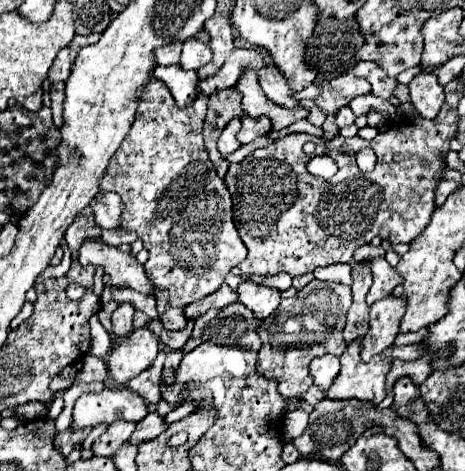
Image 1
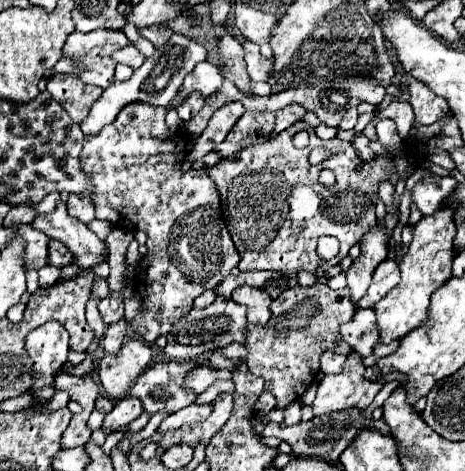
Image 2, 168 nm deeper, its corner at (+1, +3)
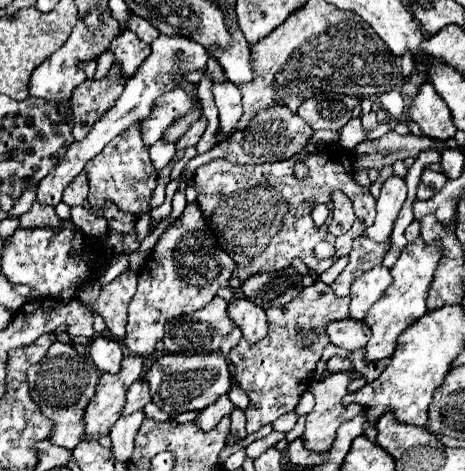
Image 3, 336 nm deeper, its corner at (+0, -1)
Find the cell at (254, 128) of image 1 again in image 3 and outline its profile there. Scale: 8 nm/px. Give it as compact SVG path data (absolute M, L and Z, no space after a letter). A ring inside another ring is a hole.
M273 106L267 108L263 112L259 112L259 116L251 118L245 130L235 132L227 142L217 144L215 148L211 148L205 154L197 154L193 160L189 160L189 164L185 166L185 180L179 184L179 190L185 190L189 186L189 182L193 180L193 174L199 166L217 160L217 158L225 158L233 164L265 164L265 162L281 162L281 160L289 160L291 156L299 154L311 140L313 130L309 128L309 124L293 114L289 108L283 106Z

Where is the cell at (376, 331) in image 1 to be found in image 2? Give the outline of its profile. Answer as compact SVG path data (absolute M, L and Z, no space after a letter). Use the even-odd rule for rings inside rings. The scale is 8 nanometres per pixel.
M374 308L358 310L350 322L342 324L340 332L342 332L344 340L352 346L354 352L358 352L360 356L370 356L374 346L380 342L378 340L380 332L378 332Z

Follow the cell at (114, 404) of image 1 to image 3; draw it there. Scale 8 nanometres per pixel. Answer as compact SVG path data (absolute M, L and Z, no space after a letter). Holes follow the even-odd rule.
M221 352L215 354L165 354L161 356L151 370L145 374L145 380L151 386L151 396L155 404L167 414L195 412L213 404L219 396L227 394L231 388L231 372L227 358Z

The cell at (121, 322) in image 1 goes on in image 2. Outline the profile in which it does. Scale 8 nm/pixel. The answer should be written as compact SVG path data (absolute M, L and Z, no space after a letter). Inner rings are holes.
M122 318L110 326L106 326L104 330L104 338L102 338L102 348L106 354L114 354L120 350L124 338L128 334L128 320Z

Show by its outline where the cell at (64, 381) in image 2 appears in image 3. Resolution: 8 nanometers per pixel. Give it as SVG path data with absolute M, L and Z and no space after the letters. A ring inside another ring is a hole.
M55 342L47 350L47 356L39 364L33 364L27 370L27 382L29 382L31 398L39 404L41 412L49 420L53 420L53 430L51 430L51 436L49 436L51 444L61 446L65 450L73 450L81 442L81 436L83 436L83 422L81 422L83 420L83 408L87 408L87 400L91 400L91 396L95 394L97 380L99 380L99 372L95 368L95 364L91 364L91 358L81 356L71 344L61 344L61 342Z

